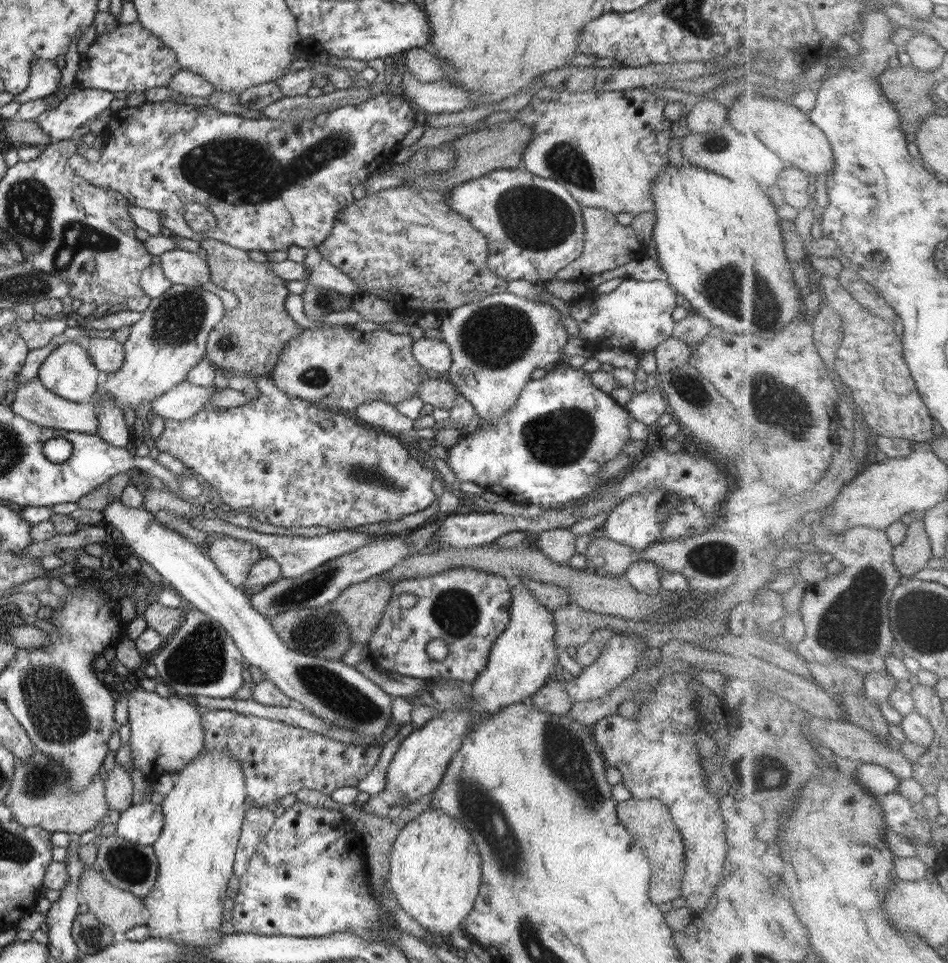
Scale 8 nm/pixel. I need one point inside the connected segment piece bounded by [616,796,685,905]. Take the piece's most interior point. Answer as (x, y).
(650, 821)

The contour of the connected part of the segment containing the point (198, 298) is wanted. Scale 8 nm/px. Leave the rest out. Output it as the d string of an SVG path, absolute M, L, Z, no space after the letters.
M173 284L162 296L151 299L142 318L130 327L130 335L123 344L124 362L116 372L107 374L106 382L98 385L96 397L112 397L123 412L180 386L188 379L192 367L205 357L209 332L225 312L216 294L202 287Z

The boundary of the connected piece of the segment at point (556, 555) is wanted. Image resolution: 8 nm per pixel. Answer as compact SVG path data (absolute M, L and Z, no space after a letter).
M560 528L538 534L538 550L543 552L552 562L568 565L575 554L576 536L570 529Z

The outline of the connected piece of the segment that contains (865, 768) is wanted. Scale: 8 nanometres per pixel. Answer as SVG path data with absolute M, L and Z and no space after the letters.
M859 763L854 770L855 778L863 787L878 796L896 792L902 779L885 766L872 763Z

